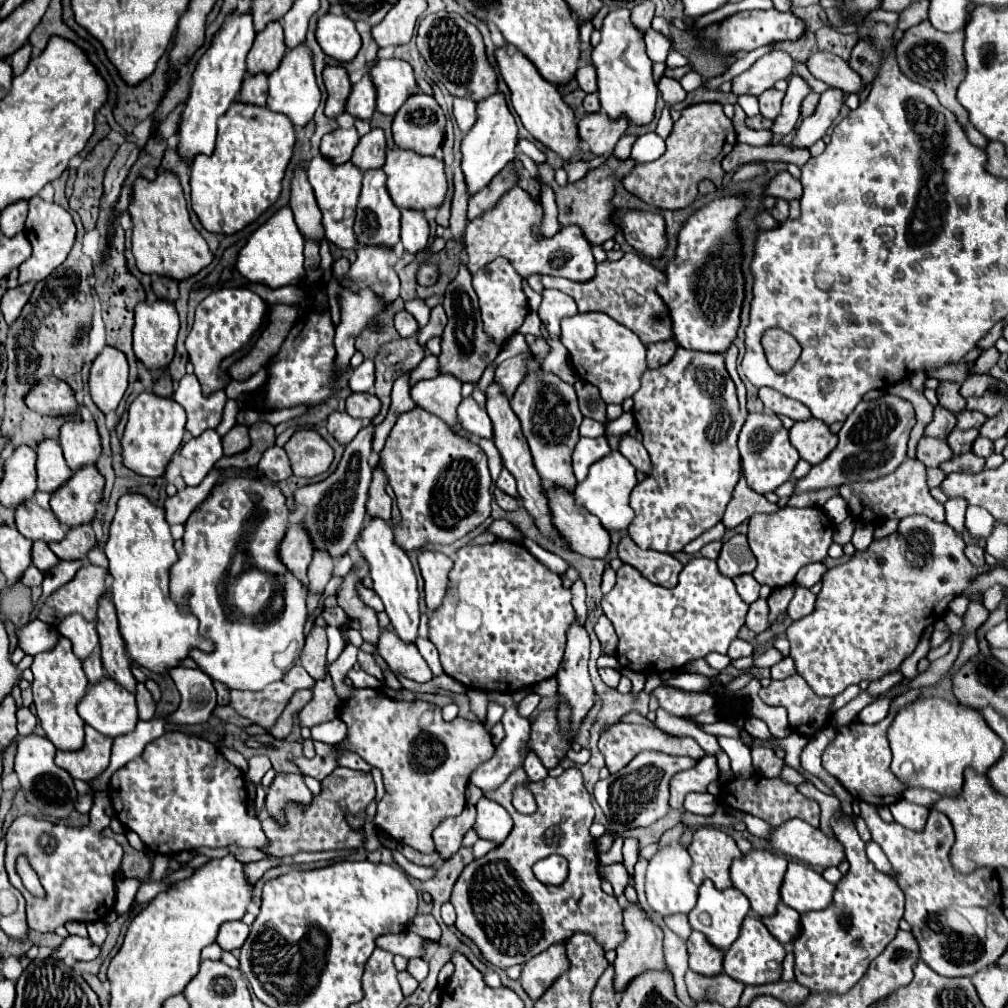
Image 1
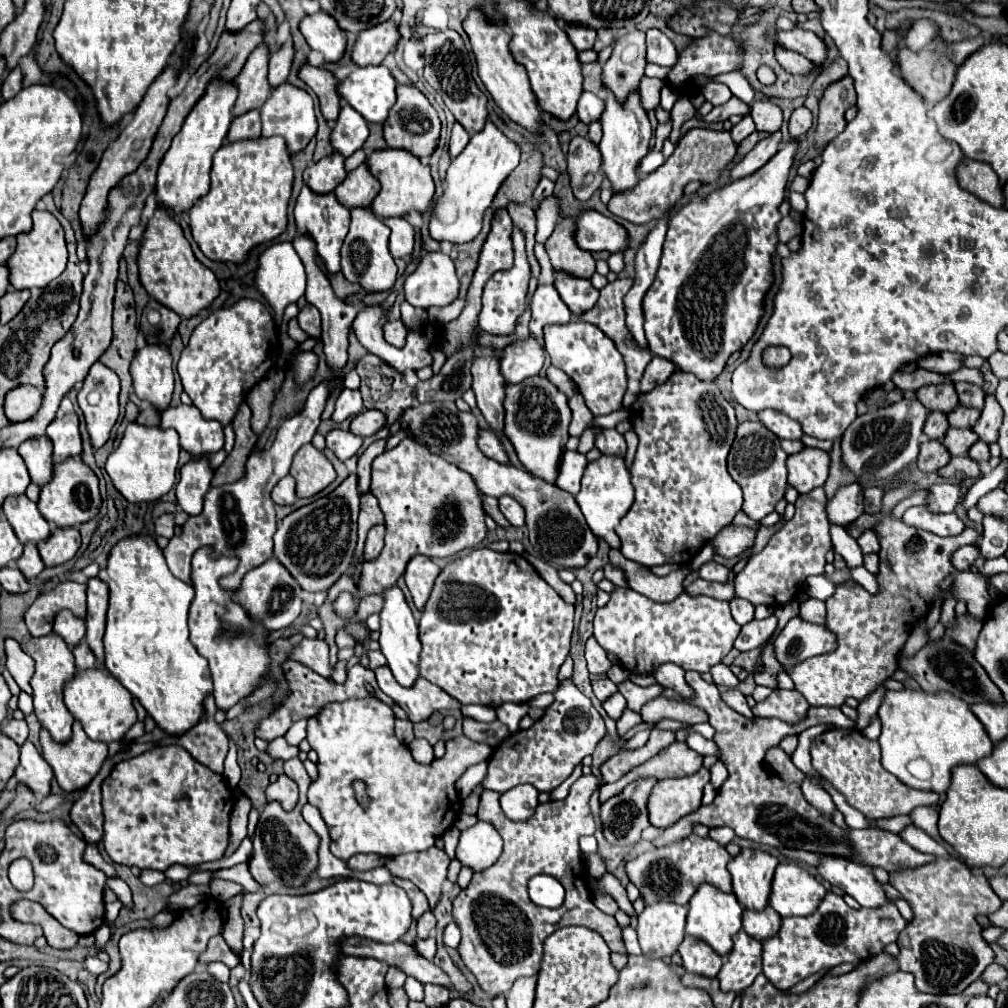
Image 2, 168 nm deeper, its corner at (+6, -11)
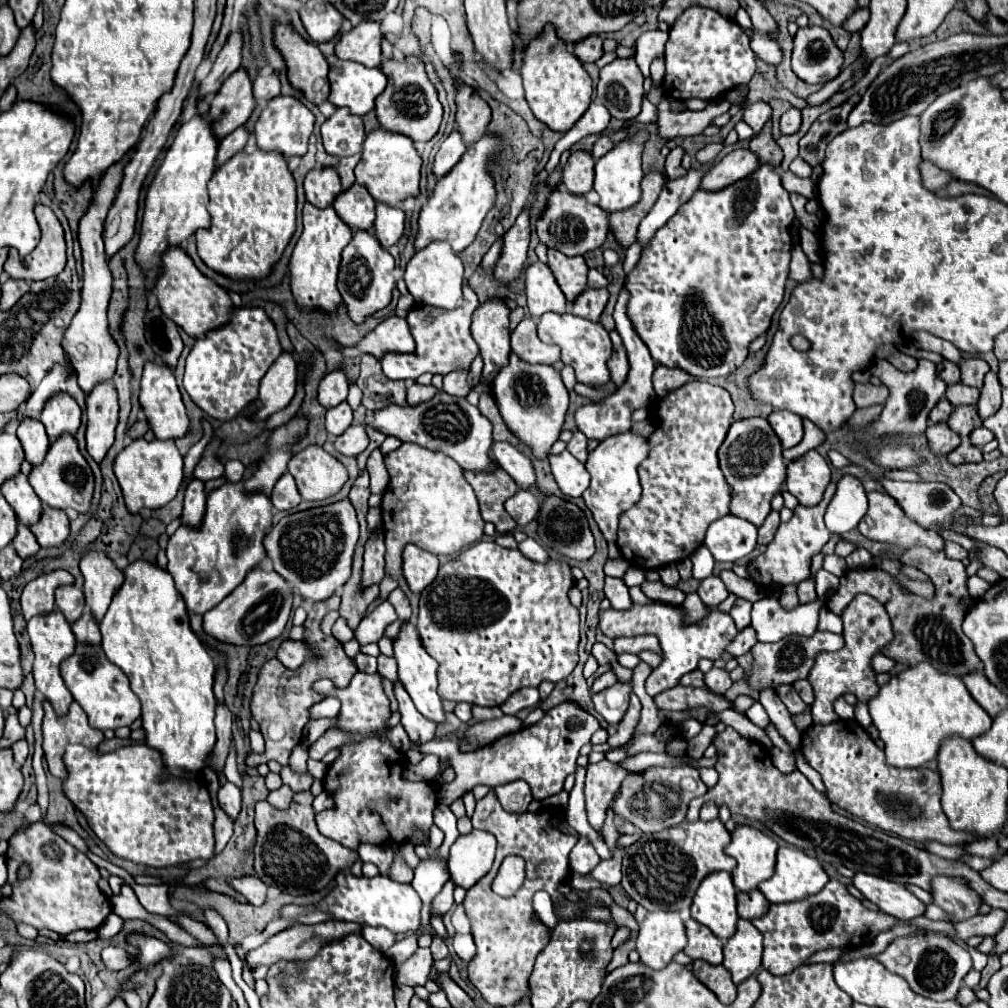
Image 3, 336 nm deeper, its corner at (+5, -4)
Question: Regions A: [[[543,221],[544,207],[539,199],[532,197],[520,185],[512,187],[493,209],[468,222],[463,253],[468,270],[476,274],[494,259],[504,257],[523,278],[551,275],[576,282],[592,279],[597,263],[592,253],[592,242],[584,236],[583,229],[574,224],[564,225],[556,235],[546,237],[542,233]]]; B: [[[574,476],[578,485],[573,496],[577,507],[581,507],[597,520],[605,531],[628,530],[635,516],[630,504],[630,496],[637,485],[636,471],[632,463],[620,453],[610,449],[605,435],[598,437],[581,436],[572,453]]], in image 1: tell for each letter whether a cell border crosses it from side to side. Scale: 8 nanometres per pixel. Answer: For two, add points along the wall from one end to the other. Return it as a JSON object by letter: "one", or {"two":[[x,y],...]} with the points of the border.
{"A":"one","B":{"two":[[612,451],[593,463],[585,478],[578,482]]}}

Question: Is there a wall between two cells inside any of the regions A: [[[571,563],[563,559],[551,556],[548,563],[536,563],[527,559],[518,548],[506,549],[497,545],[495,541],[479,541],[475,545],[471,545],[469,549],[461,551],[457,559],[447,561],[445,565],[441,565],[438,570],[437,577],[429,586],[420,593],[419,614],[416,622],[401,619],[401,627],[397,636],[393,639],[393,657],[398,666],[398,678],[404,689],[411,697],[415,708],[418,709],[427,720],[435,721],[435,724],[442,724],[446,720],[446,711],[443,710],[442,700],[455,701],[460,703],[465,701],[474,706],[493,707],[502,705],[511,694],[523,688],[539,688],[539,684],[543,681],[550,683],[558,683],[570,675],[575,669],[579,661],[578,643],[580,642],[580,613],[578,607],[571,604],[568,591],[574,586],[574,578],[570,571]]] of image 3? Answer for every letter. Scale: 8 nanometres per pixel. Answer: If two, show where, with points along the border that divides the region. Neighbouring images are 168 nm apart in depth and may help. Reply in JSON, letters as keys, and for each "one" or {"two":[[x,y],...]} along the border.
{"A":{"two":[[416,622],[415,627],[420,636],[422,647],[437,663],[436,693],[441,700]]}}

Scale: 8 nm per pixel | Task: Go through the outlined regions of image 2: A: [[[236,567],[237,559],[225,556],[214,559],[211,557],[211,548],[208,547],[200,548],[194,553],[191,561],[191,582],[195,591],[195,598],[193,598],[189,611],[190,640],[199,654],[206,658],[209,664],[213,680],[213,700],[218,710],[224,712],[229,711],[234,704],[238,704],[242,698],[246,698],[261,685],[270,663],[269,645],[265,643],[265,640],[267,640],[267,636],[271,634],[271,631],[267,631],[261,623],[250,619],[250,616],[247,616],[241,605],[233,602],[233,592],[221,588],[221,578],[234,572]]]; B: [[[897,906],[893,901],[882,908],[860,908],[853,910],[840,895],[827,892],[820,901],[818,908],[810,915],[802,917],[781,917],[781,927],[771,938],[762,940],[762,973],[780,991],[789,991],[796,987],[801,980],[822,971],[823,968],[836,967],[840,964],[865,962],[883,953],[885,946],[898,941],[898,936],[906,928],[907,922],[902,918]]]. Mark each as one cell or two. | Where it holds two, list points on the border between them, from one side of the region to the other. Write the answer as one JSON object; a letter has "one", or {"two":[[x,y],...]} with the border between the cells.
{"A":"one","B":"one"}

